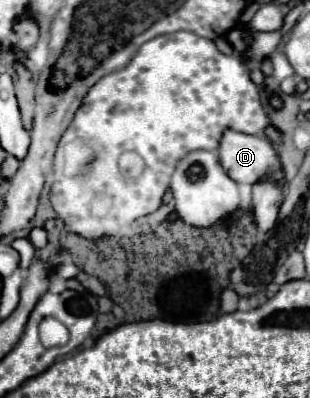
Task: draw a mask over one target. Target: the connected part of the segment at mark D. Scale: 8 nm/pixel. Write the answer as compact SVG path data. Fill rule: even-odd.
M226 130L224 136L222 136L222 140L220 140L218 154L220 154L222 168L236 182L254 186L258 182L270 180L270 182L276 182L276 184L284 186L284 194L286 194L288 182L284 178L282 160L280 160L278 152L276 152L276 148L274 148L274 144L270 140L264 140L264 138L258 138L258 136L250 136L250 134L242 134L242 132L236 132L236 130Z

